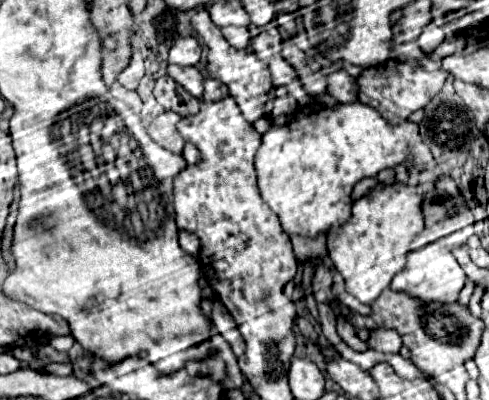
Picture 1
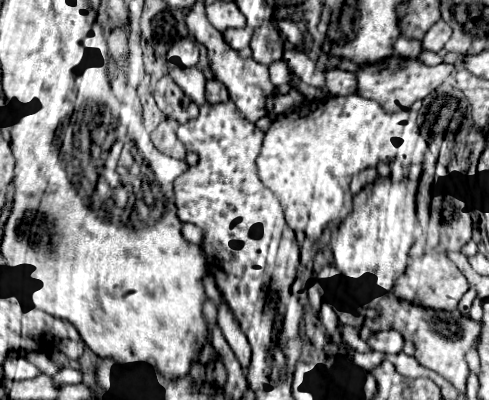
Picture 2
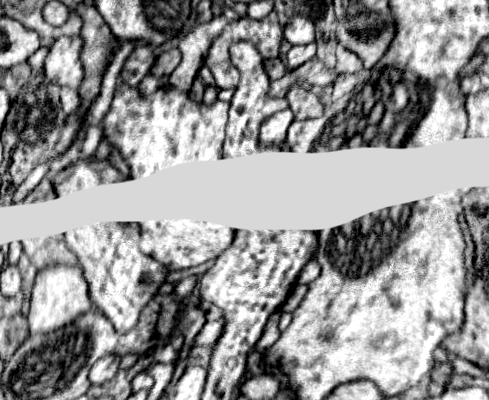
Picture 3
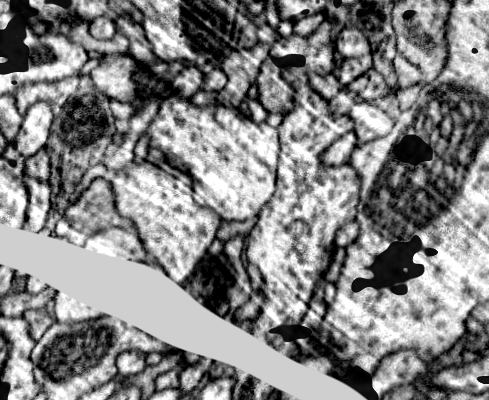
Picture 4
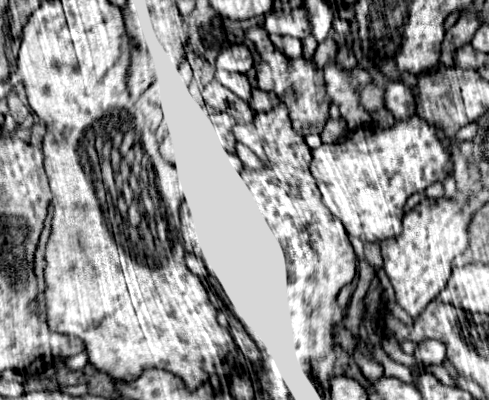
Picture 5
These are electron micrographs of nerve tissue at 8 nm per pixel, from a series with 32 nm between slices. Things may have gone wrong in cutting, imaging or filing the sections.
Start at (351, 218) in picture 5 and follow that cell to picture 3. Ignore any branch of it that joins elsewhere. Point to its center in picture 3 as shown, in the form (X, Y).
(180, 152)

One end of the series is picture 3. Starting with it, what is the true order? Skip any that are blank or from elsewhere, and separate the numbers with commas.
3, 4, 5, 1, 2

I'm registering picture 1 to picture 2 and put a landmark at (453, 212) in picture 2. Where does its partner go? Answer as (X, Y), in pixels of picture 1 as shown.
(457, 211)

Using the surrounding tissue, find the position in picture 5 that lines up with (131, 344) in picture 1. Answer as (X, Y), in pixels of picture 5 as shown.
(150, 355)

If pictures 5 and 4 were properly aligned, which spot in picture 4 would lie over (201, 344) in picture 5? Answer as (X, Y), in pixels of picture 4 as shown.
(356, 324)

